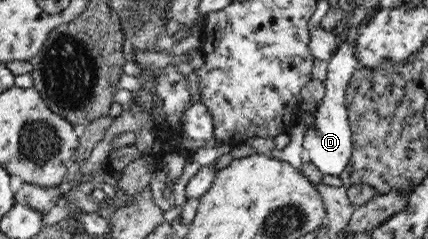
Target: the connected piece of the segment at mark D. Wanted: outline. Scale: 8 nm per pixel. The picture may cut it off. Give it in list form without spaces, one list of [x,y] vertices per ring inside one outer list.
[[[346,41],[340,45],[334,55],[328,60],[327,77],[323,82],[326,95],[322,99],[322,105],[312,112],[314,125],[308,126],[304,134],[304,156],[316,165],[324,174],[339,176],[343,169],[350,163],[354,143],[352,142],[351,124],[347,111],[347,89],[354,72],[358,68],[355,56],[355,41]]]

